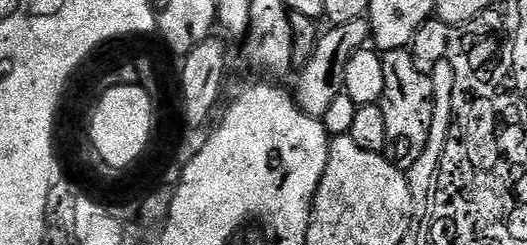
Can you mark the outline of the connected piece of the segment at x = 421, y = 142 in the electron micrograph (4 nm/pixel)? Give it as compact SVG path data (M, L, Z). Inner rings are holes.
M394 49L382 54L385 63L385 91L382 106L385 115L385 139L387 148L385 156L398 169L406 171L417 163L421 151L425 151L425 143L429 143L429 127L433 127L433 83L430 76L417 71L417 63L413 63L413 55L407 49Z

